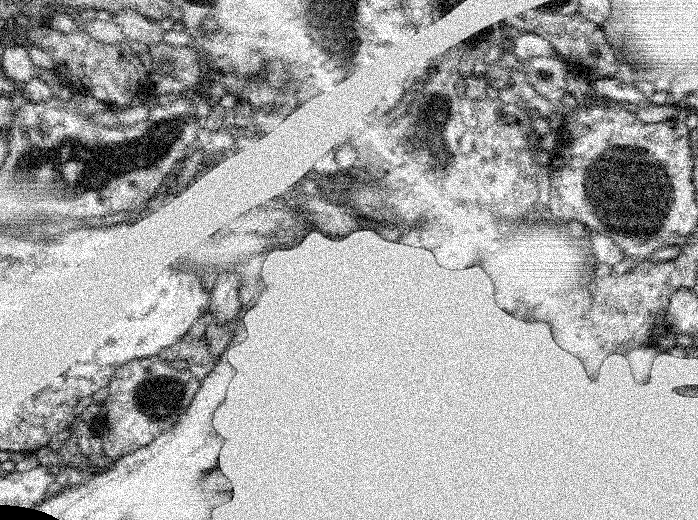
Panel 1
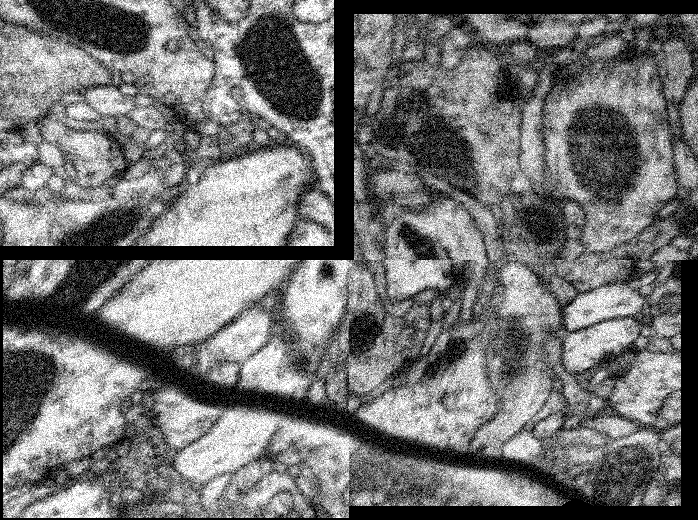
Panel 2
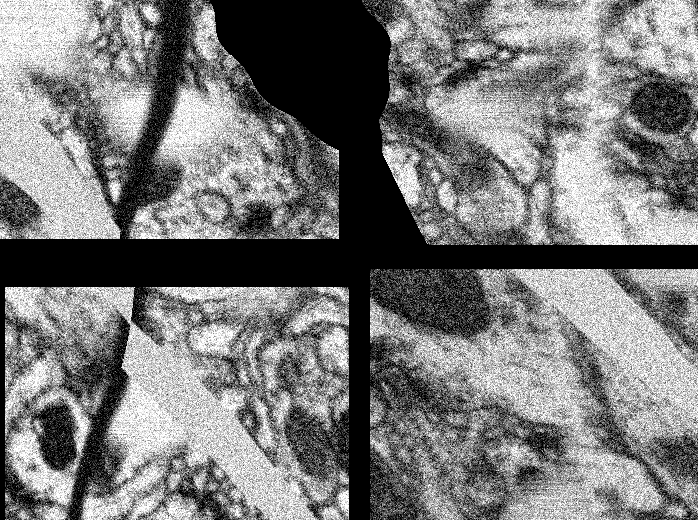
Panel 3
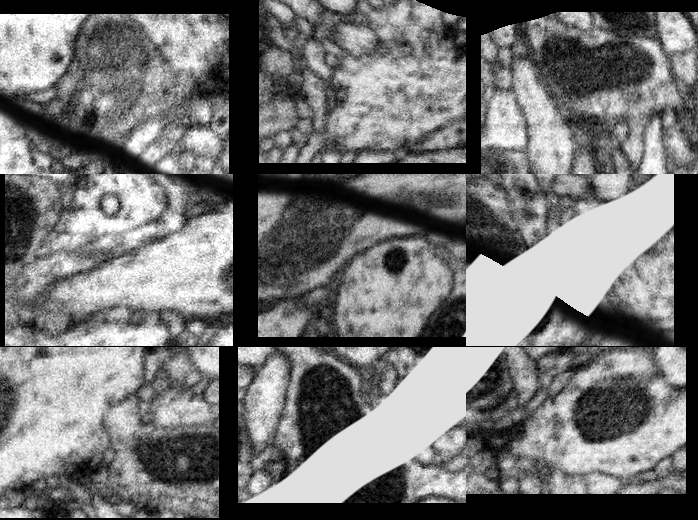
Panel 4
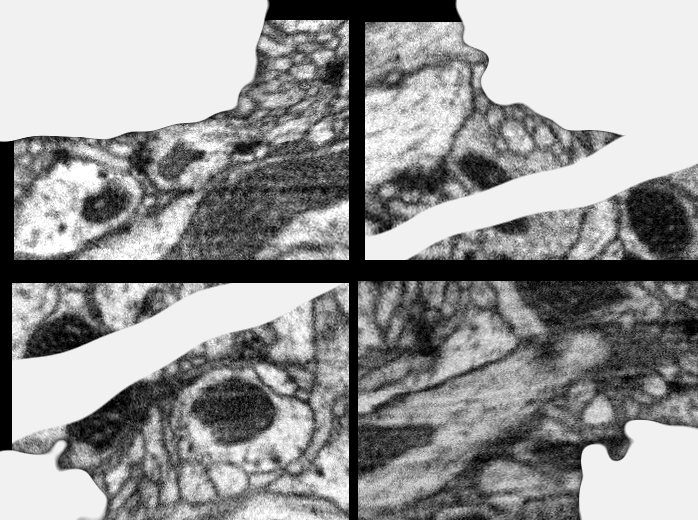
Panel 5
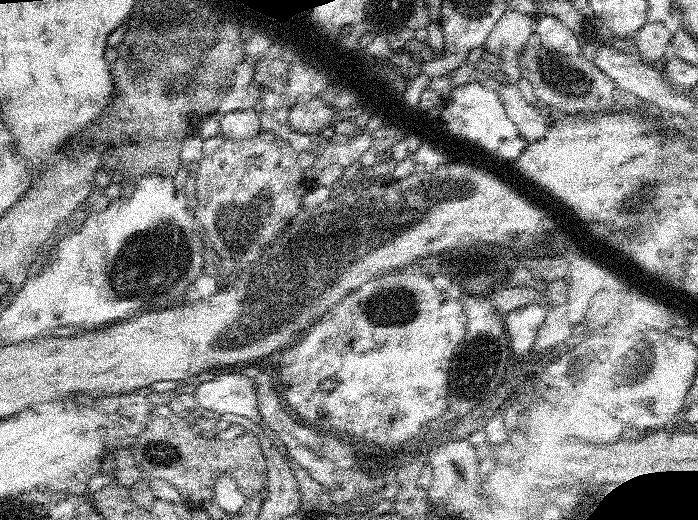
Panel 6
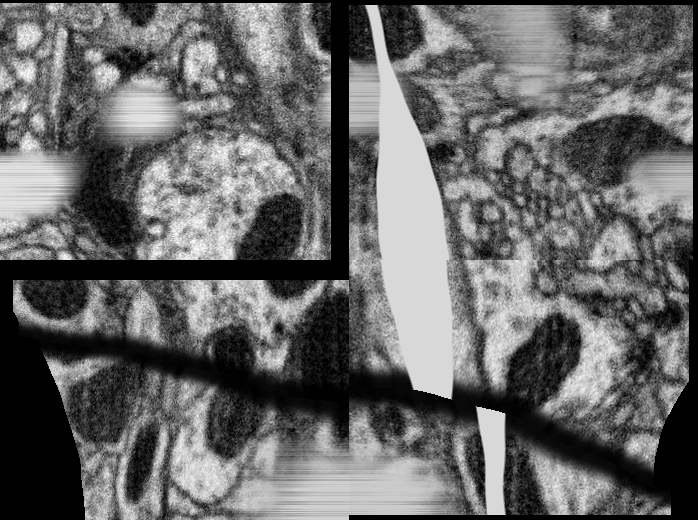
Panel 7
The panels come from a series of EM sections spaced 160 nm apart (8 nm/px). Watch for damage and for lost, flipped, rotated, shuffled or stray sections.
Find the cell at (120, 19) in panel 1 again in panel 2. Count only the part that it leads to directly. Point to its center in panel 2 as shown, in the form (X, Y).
(111, 101)

